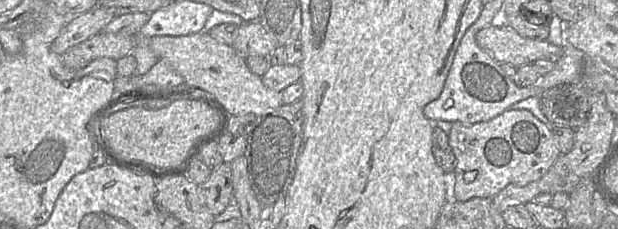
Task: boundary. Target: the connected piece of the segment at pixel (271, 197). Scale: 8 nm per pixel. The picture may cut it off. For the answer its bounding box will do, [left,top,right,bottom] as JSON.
[244,97,305,209]

